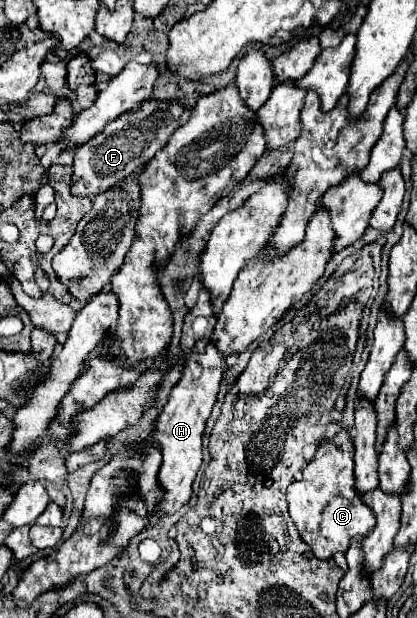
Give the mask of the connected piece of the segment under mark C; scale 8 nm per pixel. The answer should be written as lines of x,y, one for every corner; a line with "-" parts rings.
346,430
338,432
334,440
322,442
314,460
304,468
304,478
288,486
288,508
290,516
300,532
300,538
312,548
314,556
320,560
332,558
336,552
346,552
354,538
364,538
374,530
374,514
372,510
360,500
358,492
354,490
354,444

